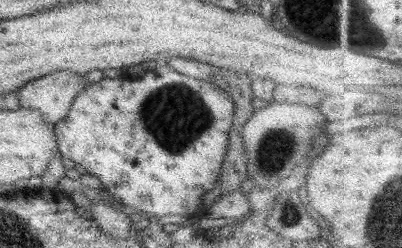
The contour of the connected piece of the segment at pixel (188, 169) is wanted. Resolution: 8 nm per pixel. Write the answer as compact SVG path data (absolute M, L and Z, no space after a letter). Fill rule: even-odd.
M158 64L155 69L145 72L141 79L108 79L108 77L104 77L98 83L91 83L84 91L80 92L76 96L76 100L72 102L71 110L64 116L64 119L60 119L58 123L53 125L59 151L63 157L82 165L90 175L96 175L105 191L113 195L129 211L141 213L144 222L165 215L188 215L188 213L202 212L203 195L210 189L214 189L216 184L220 182L220 167L222 167L222 161L226 155L226 147L230 144L229 131L232 129L235 114L233 96L225 90L222 91L224 88L218 88L212 82L193 79L182 73L177 73L178 71L174 71L168 65Z

